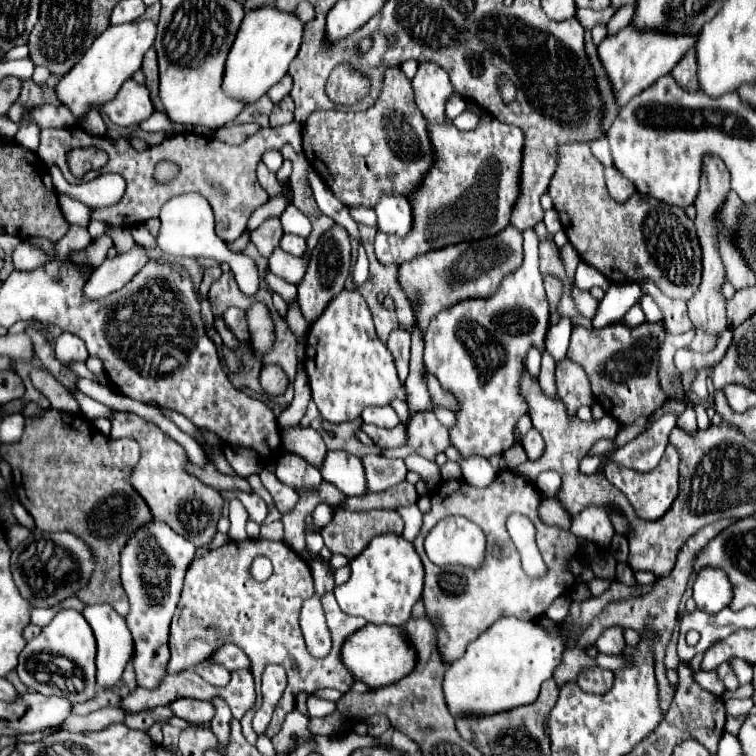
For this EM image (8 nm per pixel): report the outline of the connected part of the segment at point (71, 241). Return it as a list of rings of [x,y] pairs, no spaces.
[[[71,226],[69,232],[55,244],[55,248],[57,248],[57,252],[59,252],[57,258],[59,258],[59,260],[67,260],[65,256],[67,256],[69,252],[79,250],[79,248],[87,248],[89,242],[91,242],[91,236],[89,236],[87,228],[83,228],[83,226]]]

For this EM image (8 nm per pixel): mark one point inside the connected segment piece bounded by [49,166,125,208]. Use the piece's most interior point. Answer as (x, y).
(108, 188)

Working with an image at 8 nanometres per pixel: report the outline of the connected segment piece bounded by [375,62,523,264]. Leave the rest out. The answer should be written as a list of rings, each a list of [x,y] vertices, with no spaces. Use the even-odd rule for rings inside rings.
[[[421,62],[413,78],[413,94],[417,108],[429,126],[433,142],[433,166],[421,186],[409,194],[413,206],[413,228],[409,236],[389,236],[377,232],[375,254],[381,264],[403,264],[419,254],[437,250],[465,240],[497,236],[509,226],[513,204],[517,202],[517,180],[521,176],[523,132],[517,126],[503,124],[483,114],[481,124],[473,132],[457,130],[445,116],[445,102],[453,94],[447,72],[435,62]]]

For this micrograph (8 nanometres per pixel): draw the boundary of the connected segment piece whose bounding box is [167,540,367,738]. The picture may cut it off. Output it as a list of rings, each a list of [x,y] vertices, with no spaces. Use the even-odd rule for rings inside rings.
[[[243,540],[243,542],[227,542],[219,550],[195,558],[187,570],[185,586],[181,592],[181,600],[177,604],[177,612],[171,622],[171,660],[169,674],[193,668],[199,660],[207,660],[213,652],[225,644],[235,644],[243,648],[243,652],[251,660],[251,672],[255,676],[255,686],[261,684],[261,674],[265,666],[279,664],[287,670],[287,688],[281,696],[271,724],[267,728],[267,736],[273,738],[285,720],[285,716],[295,708],[295,696],[299,692],[307,692],[309,696],[321,688],[335,688],[339,692],[349,692],[353,686],[353,674],[341,664],[341,646],[343,642],[363,628],[367,622],[355,616],[345,614],[333,592],[321,596],[321,604],[327,616],[327,624],[333,638],[333,648],[325,658],[313,658],[305,650],[305,640],[299,628],[299,612],[303,600],[315,594],[313,578],[309,562],[305,562],[299,554],[295,554],[285,542],[273,540]],[[255,556],[267,556],[273,564],[273,574],[267,582],[255,582],[249,576],[249,566]]]

